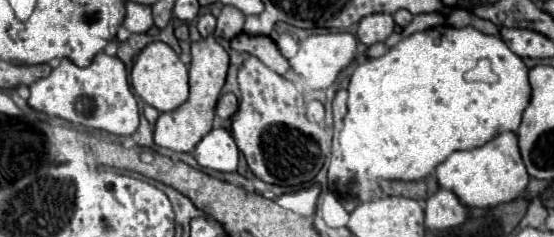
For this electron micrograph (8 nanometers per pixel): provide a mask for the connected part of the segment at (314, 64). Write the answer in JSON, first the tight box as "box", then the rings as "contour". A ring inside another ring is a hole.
{"box":[289,31,357,89],"contour":[[[339,31],[339,33],[323,33],[323,35],[309,35],[301,45],[295,57],[289,59],[291,69],[303,77],[307,81],[307,85],[311,89],[327,89],[333,85],[333,81],[337,79],[339,71],[343,67],[347,67],[353,61],[355,55],[355,45],[357,39],[347,33],[347,31]]]}

